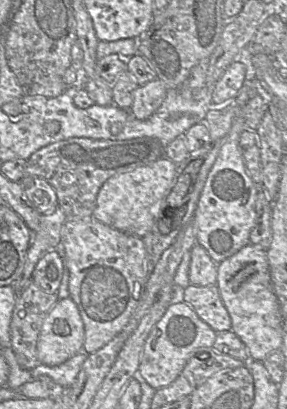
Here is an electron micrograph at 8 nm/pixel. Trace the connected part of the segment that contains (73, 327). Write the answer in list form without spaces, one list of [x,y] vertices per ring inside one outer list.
[[[71,298],[58,299],[45,318],[37,341],[38,360],[57,366],[83,352],[84,324]]]

